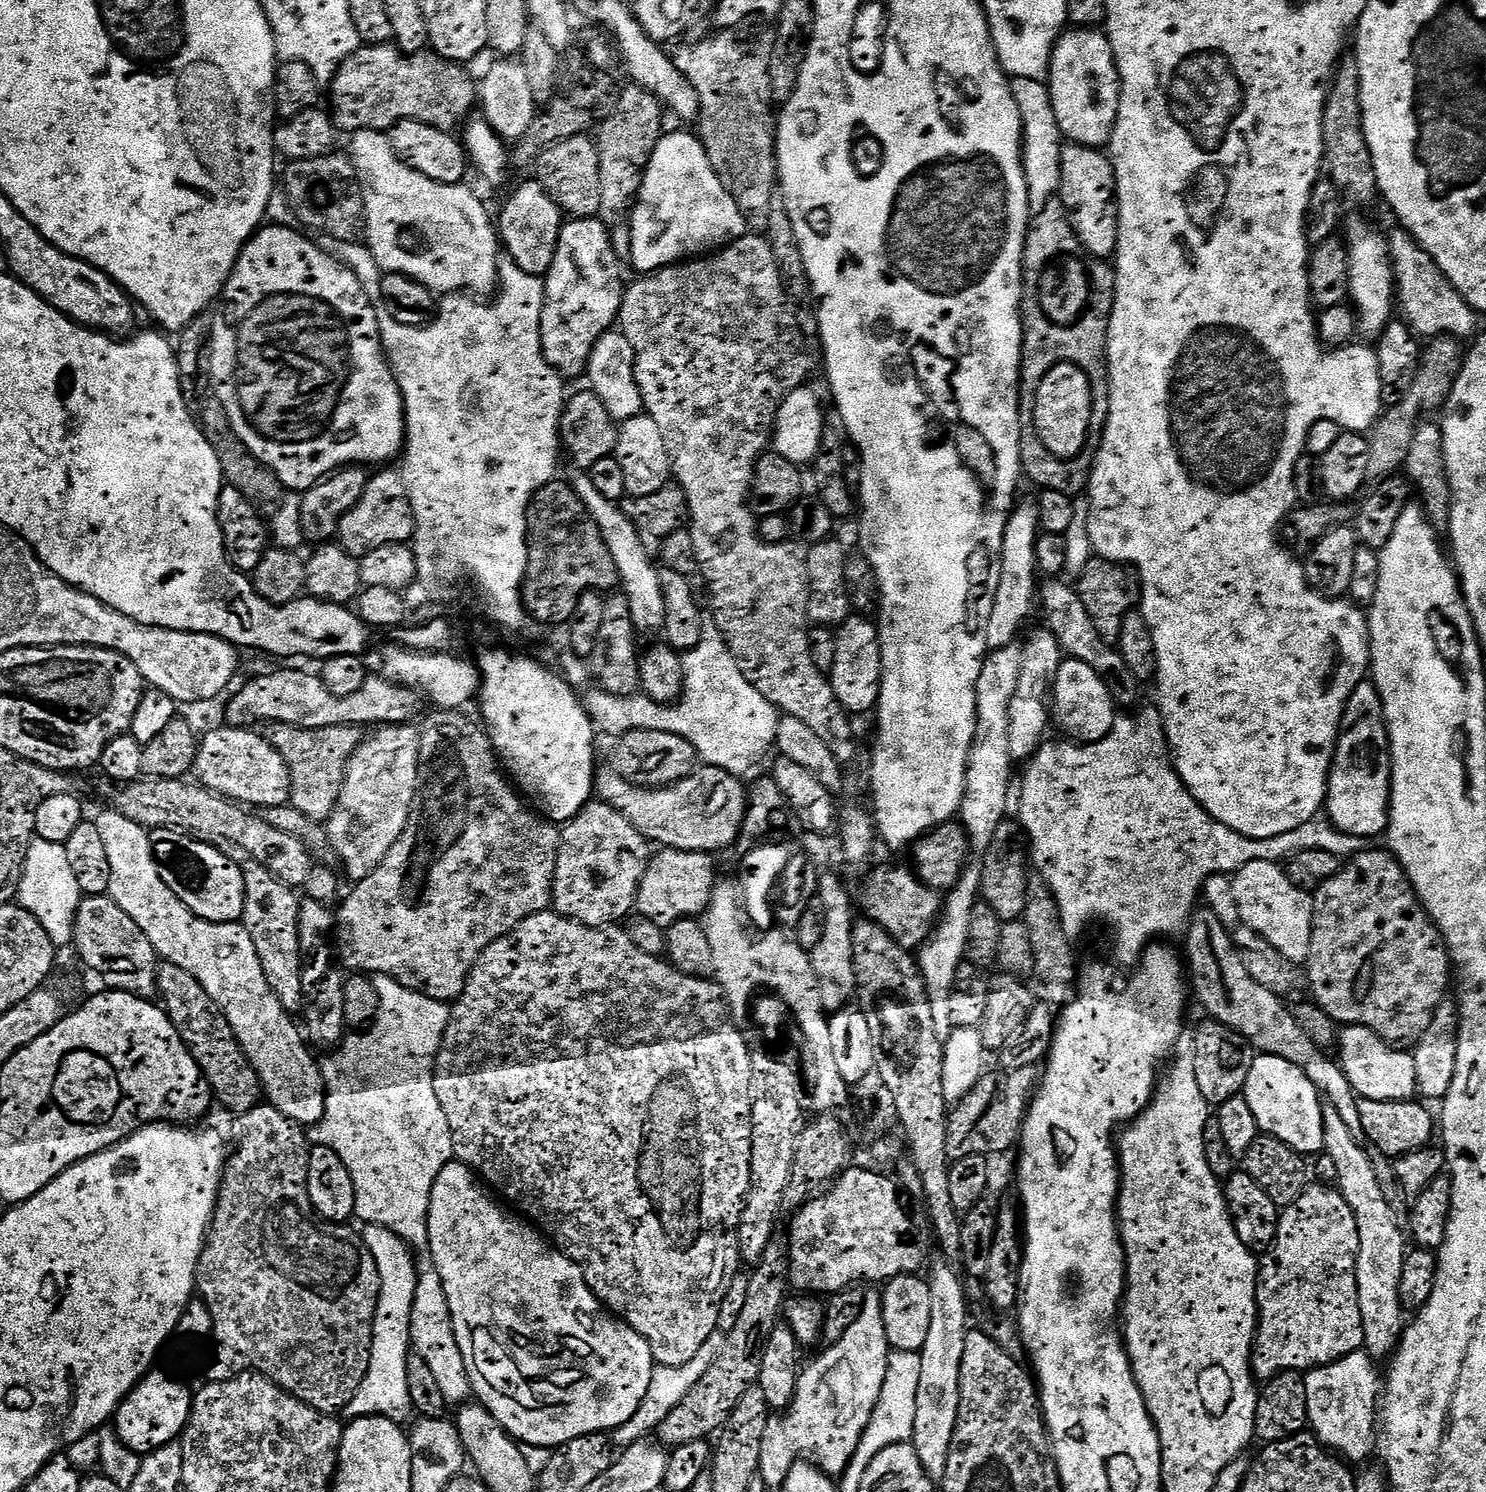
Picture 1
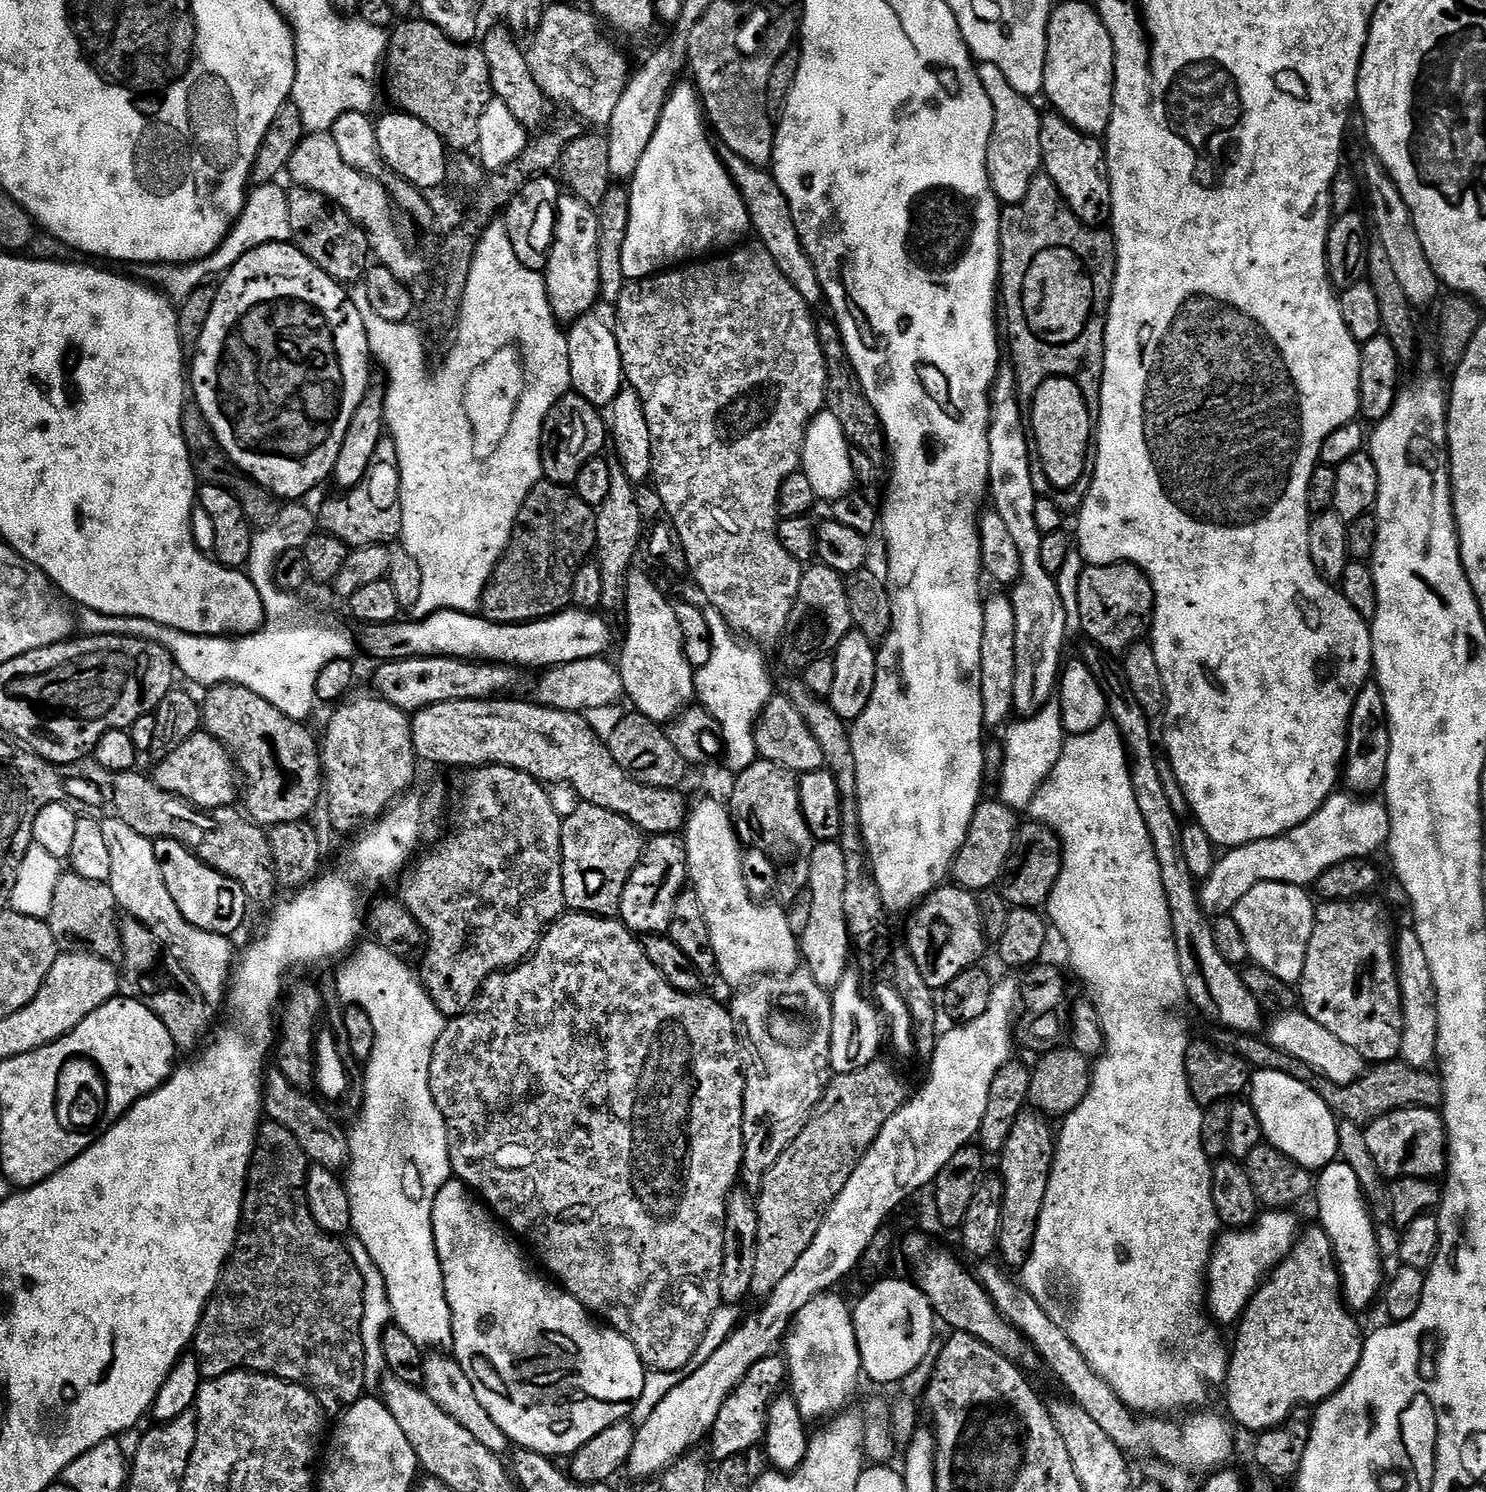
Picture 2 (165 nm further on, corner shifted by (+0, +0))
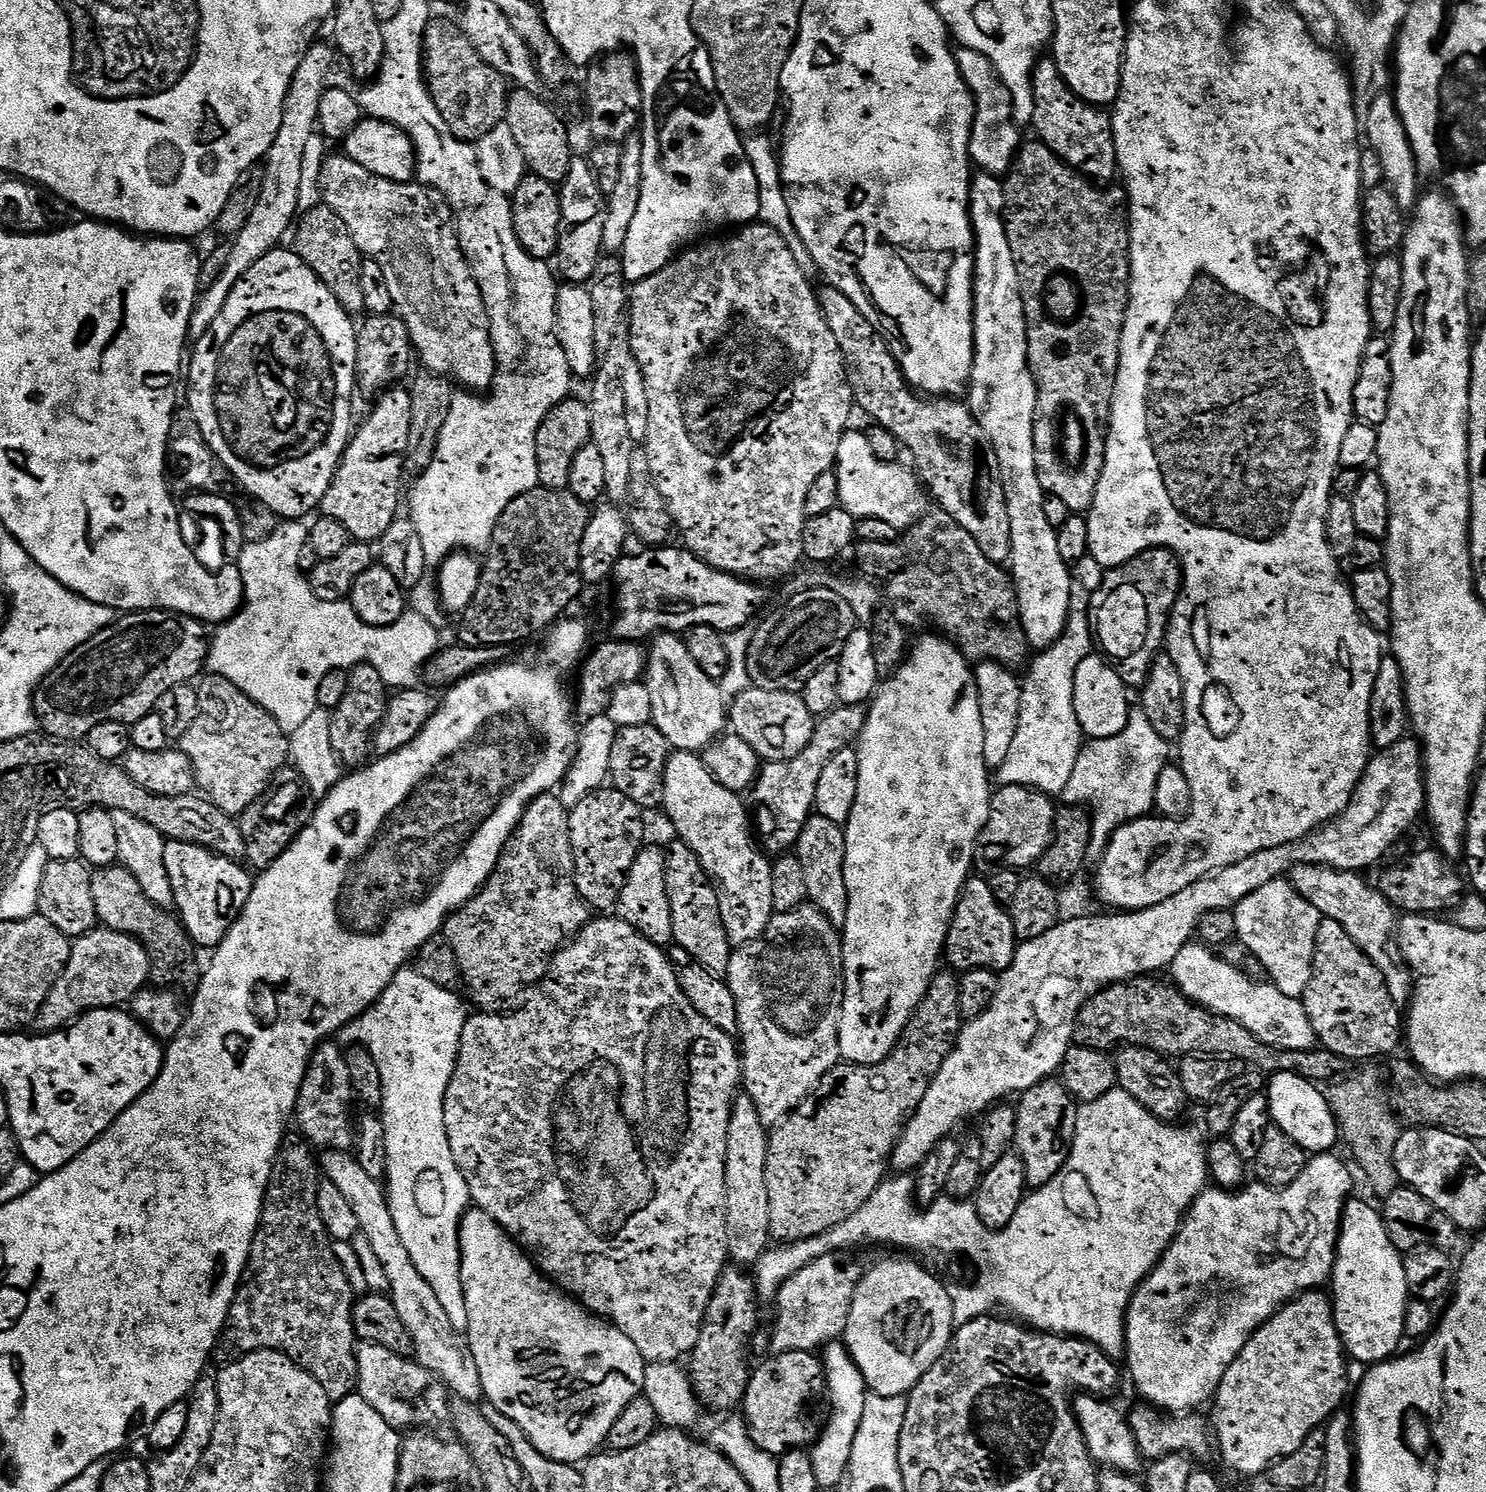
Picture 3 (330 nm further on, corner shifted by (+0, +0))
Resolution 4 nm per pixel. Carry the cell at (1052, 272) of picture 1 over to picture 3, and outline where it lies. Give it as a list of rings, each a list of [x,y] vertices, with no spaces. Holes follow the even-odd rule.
[[[1033,142],[1025,143],[1016,153],[1016,161],[1008,169],[1003,177],[1004,193],[1006,194],[1006,206],[1004,207],[1004,229],[1006,238],[1010,242],[1010,250],[1014,254],[1014,262],[1018,270],[1018,282],[1020,293],[1024,299],[1024,313],[1026,314],[1026,326],[1028,327],[1028,365],[1032,371],[1032,377],[1036,383],[1036,417],[1034,418],[1034,446],[1036,447],[1036,469],[1038,470],[1038,482],[1042,482],[1042,490],[1048,496],[1058,498],[1065,510],[1072,514],[1084,514],[1091,508],[1094,502],[1094,494],[1098,490],[1100,475],[1104,469],[1104,455],[1106,454],[1105,425],[1100,425],[1100,412],[1096,408],[1111,409],[1112,395],[1116,385],[1116,375],[1120,365],[1120,343],[1122,342],[1122,330],[1128,309],[1128,277],[1132,274],[1132,243],[1128,237],[1128,193],[1120,186],[1101,186],[1088,177],[1076,172],[1054,150],[1050,150],[1045,144]],[[1071,410],[1084,424],[1085,430],[1085,454],[1078,467],[1073,470],[1061,457],[1058,441],[1061,438],[1061,429],[1058,425],[1062,417]]]

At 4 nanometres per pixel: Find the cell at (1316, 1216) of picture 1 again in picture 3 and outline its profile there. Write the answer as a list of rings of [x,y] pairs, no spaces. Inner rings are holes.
[[[1327,1291],[1304,1292],[1279,1308],[1249,1338],[1216,1387],[1210,1428],[1225,1466],[1240,1476],[1256,1476],[1259,1472],[1260,1475],[1267,1473],[1277,1460],[1286,1458],[1286,1454],[1294,1454],[1311,1432],[1327,1425],[1341,1411],[1340,1399],[1348,1392],[1347,1363],[1344,1344],[1336,1329],[1333,1301]]]

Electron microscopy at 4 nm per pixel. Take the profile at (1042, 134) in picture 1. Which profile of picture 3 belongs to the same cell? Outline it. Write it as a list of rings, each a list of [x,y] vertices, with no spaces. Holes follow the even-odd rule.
[[[963,46],[957,47],[955,53],[958,70],[972,92],[976,107],[968,151],[972,155],[972,163],[979,171],[991,172],[994,176],[1003,177],[1016,161],[1016,153],[1022,147],[1021,129],[1013,123],[1012,96],[996,73],[994,62],[990,62],[986,54],[978,54],[978,50],[970,50]]]

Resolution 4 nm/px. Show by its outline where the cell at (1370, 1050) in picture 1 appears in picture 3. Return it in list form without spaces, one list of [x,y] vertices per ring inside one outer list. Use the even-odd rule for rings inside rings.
[[[1200,942],[1186,945],[1178,958],[1174,958],[1171,972],[1175,987],[1189,1000],[1201,1004],[1209,1012],[1239,1022],[1270,1047],[1303,1052],[1317,1047],[1316,1031],[1299,999],[1282,994],[1271,983],[1252,980],[1234,970],[1234,966],[1227,964],[1211,947]]]

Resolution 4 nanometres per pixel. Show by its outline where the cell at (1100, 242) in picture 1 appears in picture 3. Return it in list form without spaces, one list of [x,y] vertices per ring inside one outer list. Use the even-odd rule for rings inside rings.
[[[1041,58],[1032,69],[1034,114],[1031,127],[1036,128],[1039,143],[1045,144],[1058,158],[1062,158],[1076,172],[1089,180],[1108,186],[1117,179],[1116,139],[1112,133],[1111,115],[1103,107],[1088,104],[1062,78],[1055,59]]]

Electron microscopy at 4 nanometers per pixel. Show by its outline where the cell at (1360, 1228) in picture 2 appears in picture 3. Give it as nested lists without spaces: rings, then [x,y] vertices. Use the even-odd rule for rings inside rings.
[[[1349,1199],[1344,1207],[1330,1290],[1336,1329],[1339,1331],[1347,1355],[1353,1361],[1356,1359],[1364,1362],[1366,1366],[1371,1366],[1391,1359],[1399,1351],[1398,1344],[1405,1337],[1405,1312],[1410,1301],[1410,1293],[1406,1282],[1403,1255],[1390,1242],[1383,1215],[1377,1207],[1374,1209],[1368,1203],[1356,1199]]]

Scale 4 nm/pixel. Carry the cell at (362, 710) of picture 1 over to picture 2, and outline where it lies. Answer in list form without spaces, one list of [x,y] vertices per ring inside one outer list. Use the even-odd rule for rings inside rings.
[[[415,656],[405,660],[389,660],[379,665],[372,684],[375,695],[390,702],[398,710],[415,714],[426,706],[438,702],[483,700],[496,698],[516,684],[515,667],[507,664],[490,664],[475,660],[460,660],[456,656]]]

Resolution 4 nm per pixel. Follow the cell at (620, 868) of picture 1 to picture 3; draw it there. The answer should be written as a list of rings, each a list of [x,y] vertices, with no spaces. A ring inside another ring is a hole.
[[[614,786],[597,789],[569,811],[568,829],[576,863],[576,885],[589,909],[615,909],[619,905],[630,866],[634,866],[636,855],[645,843],[644,816],[642,809]]]

